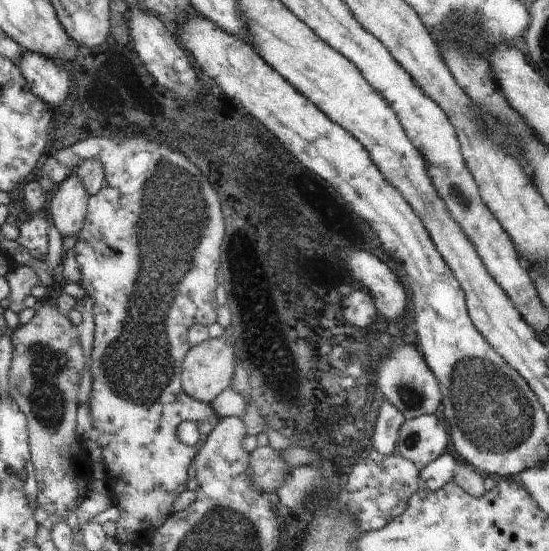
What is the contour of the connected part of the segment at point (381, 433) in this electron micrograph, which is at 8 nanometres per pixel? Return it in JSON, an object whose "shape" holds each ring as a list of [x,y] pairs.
{"shape":[[[382,402],[373,435],[373,449],[382,456],[397,453],[400,428],[404,424],[403,415],[390,402]]]}

